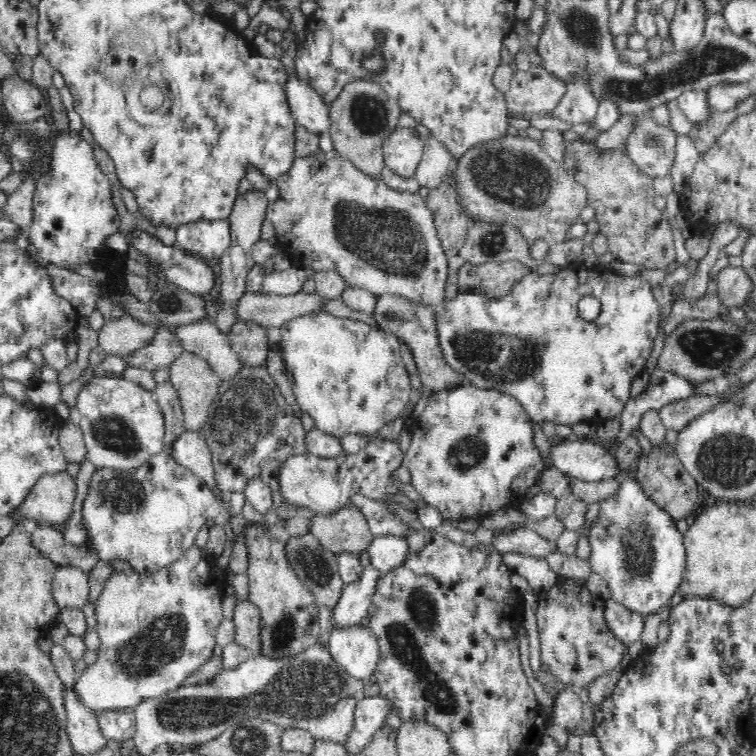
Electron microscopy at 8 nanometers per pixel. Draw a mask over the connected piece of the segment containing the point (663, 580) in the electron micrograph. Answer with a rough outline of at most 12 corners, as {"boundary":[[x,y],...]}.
{"boundary":[[617,480],[589,528],[588,562],[646,616],[680,588],[675,518]]}

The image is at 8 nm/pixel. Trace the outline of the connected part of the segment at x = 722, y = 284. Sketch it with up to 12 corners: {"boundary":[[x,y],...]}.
{"boundary":[[725,265],[716,282],[723,307],[740,308],[754,290],[743,266]]}

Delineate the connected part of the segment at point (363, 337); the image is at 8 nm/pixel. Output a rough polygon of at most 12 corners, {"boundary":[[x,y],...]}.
{"boundary":[[362,319],[282,324],[296,402],[322,432],[409,404],[404,345]]}

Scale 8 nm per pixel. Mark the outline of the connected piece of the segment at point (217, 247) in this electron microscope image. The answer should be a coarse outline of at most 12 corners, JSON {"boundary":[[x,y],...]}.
{"boundary":[[229,219],[175,227],[174,245],[220,258],[231,245]]}

